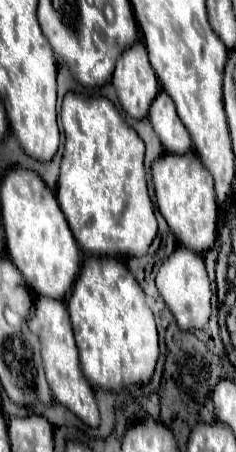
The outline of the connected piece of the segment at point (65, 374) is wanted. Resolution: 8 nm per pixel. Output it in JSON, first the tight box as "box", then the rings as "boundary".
{"box":[30,296,100,428],"boundary":[[[44,296],[36,298],[36,312],[34,318],[30,320],[30,330],[40,336],[42,344],[42,360],[44,360],[44,370],[48,384],[54,392],[54,398],[58,404],[66,406],[70,412],[74,412],[86,426],[98,428],[100,418],[98,418],[98,406],[94,398],[92,386],[86,382],[82,370],[80,370],[80,360],[78,360],[78,348],[74,342],[74,332],[70,326],[70,316],[62,300],[50,300]]]}

